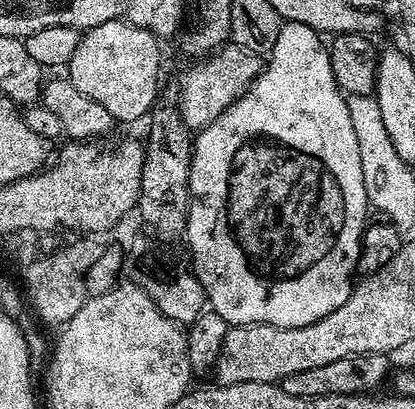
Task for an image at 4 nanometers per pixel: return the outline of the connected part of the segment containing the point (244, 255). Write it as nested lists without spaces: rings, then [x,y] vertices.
[[[292,20],[286,21],[277,34],[275,49],[270,52],[258,78],[247,87],[242,96],[238,96],[226,110],[217,114],[214,120],[198,129],[193,136],[191,163],[187,165],[187,188],[191,191],[191,204],[187,207],[185,244],[191,247],[192,260],[189,260],[189,264],[205,290],[210,311],[221,314],[228,326],[309,326],[344,304],[353,287],[351,276],[359,260],[359,243],[369,215],[369,205],[365,194],[365,178],[361,178],[361,150],[357,150],[357,134],[353,134],[353,122],[349,122],[347,96],[335,85],[331,53],[323,40],[324,37],[309,26]]]

